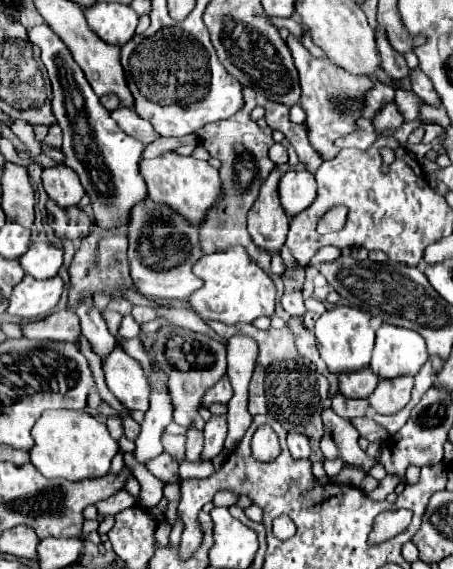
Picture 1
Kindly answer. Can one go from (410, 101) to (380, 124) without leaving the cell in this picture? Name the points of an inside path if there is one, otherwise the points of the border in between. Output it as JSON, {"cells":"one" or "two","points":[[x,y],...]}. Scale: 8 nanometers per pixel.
{"cells":"two","points":[[394,102],[395,105],[397,105],[399,113],[401,113],[401,115],[403,116],[404,122]]}

